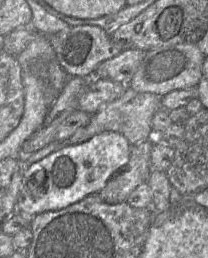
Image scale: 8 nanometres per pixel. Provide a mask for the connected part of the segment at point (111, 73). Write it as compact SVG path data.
M123 50L117 56L102 62L94 74L99 79L127 83L145 56L146 52L143 50Z

